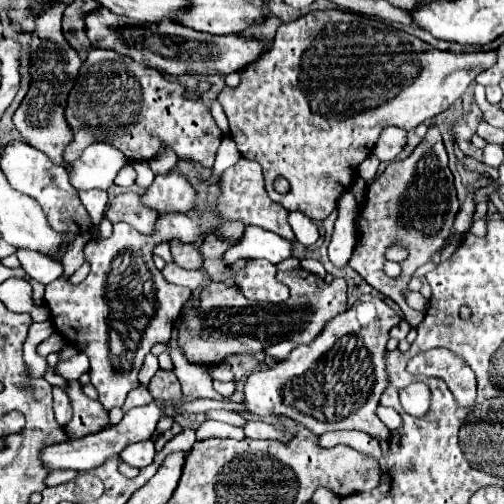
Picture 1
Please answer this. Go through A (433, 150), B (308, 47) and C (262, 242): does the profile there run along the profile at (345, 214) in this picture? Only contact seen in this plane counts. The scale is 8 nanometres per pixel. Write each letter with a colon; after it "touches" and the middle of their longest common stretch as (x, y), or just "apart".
A: touches (356, 234)
B: touches (339, 197)
C: apart

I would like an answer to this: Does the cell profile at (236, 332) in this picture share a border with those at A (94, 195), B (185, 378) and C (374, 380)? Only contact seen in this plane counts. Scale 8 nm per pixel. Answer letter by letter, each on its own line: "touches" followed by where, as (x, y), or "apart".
A: apart
B: touches (189, 360)
C: touches (322, 329)

